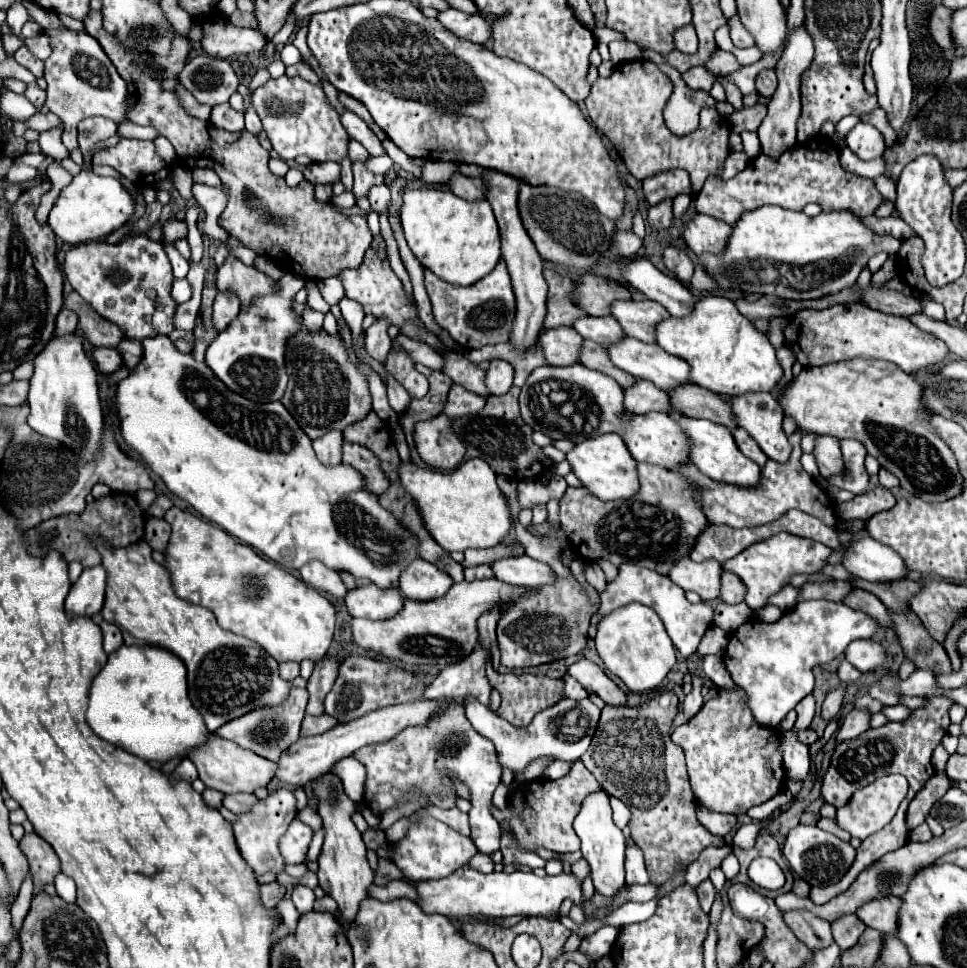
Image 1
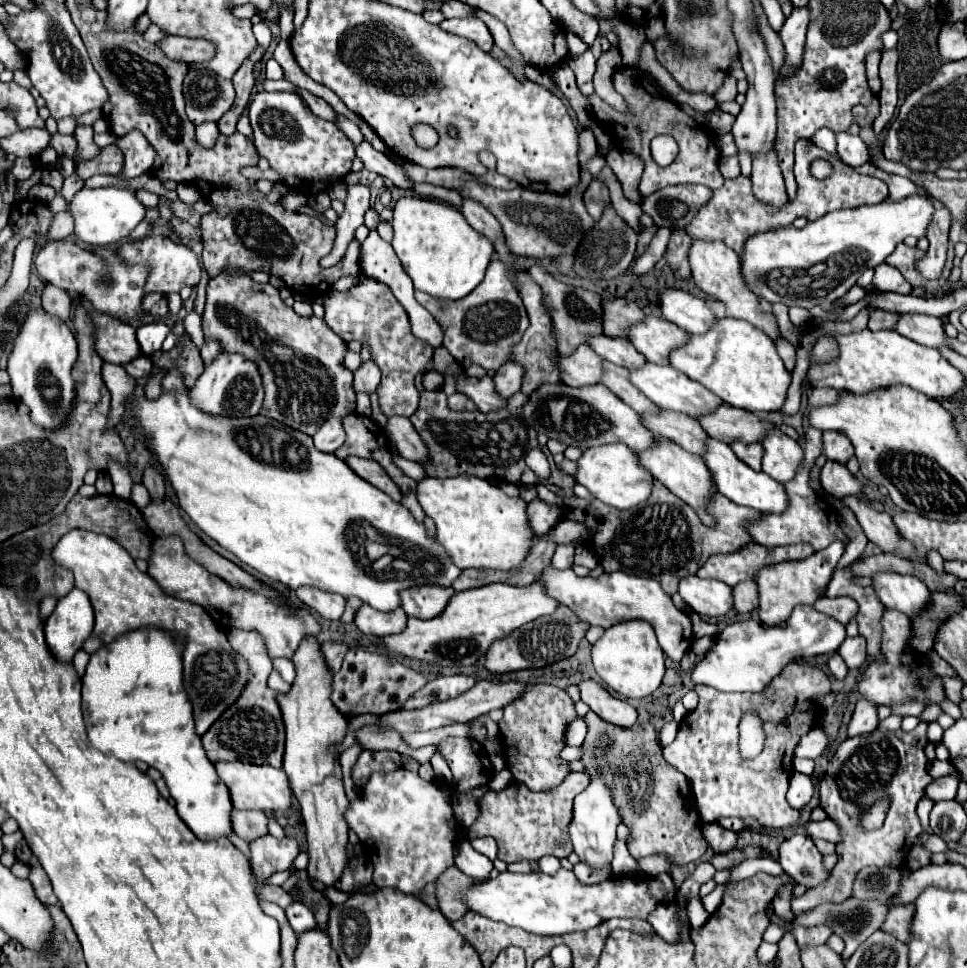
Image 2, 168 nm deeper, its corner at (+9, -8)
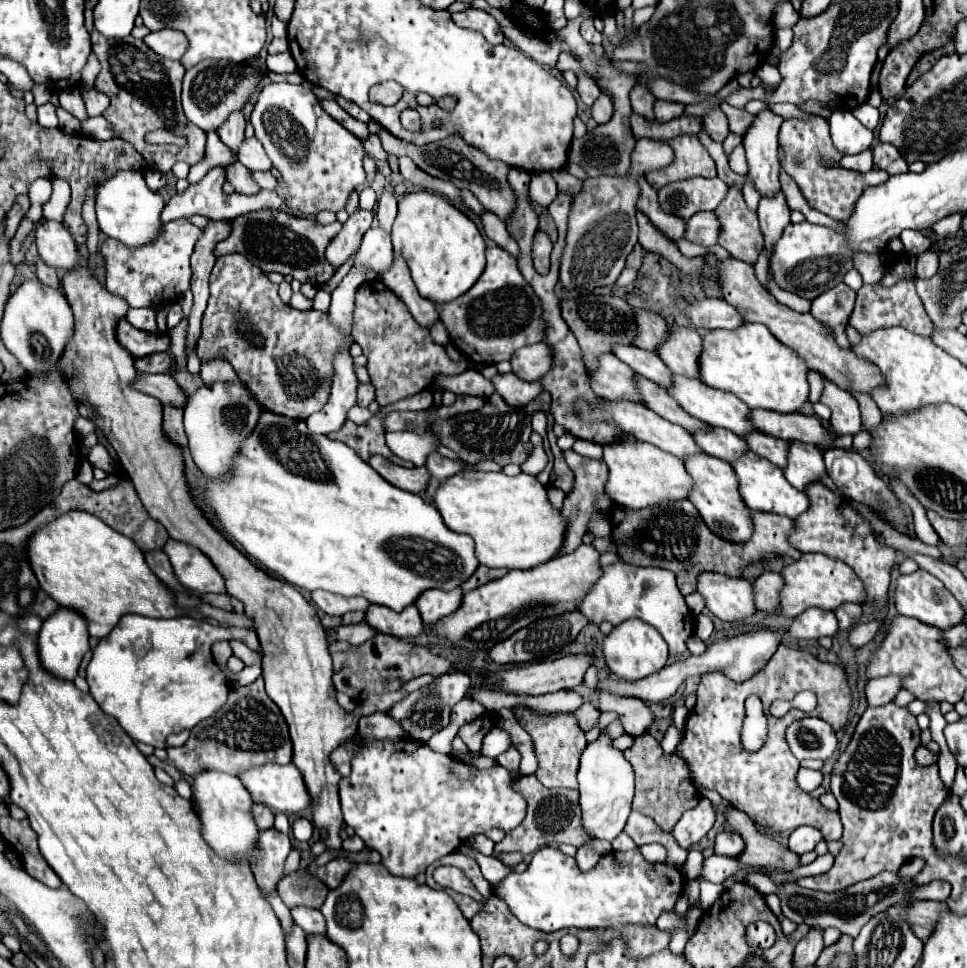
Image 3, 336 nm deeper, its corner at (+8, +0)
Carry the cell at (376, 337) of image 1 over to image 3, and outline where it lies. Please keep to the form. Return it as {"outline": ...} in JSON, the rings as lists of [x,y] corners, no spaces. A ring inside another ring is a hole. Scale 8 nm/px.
{"outline":[[[360,386],[358,388],[358,406],[366,408],[374,400],[374,386]]]}

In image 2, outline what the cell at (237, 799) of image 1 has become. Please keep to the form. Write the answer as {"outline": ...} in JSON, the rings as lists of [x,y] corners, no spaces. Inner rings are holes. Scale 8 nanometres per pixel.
{"outline":[[[233,810],[231,828],[239,838],[251,842],[253,838],[267,834],[267,816],[261,810]]]}

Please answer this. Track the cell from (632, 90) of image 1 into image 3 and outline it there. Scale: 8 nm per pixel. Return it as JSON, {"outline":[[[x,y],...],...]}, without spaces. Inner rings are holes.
{"outline":[[[688,134],[678,136],[670,144],[676,152],[676,160],[664,170],[656,170],[656,172],[646,174],[646,180],[652,188],[660,190],[664,184],[688,180],[694,176],[702,176],[702,178],[716,176],[716,164],[696,134],[692,138]]]}

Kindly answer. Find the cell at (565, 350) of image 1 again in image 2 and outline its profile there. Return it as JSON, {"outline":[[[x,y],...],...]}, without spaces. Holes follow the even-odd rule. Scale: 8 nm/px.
{"outline":[[[581,344],[575,348],[569,356],[557,356],[557,368],[561,382],[567,386],[585,386],[585,384],[597,384],[597,376],[601,376],[601,356],[597,356],[587,344]]]}

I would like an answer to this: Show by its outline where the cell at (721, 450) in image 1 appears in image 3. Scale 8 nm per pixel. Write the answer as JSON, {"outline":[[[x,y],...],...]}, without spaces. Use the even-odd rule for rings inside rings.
{"outline":[[[746,452],[746,456],[742,456],[738,462],[732,462],[732,466],[740,480],[740,494],[750,510],[782,514],[782,516],[788,516],[794,520],[802,512],[806,512],[806,508],[810,506],[808,496],[804,492],[798,492],[792,484],[788,484],[784,478],[784,472],[778,466],[774,466],[772,462],[764,460],[762,456],[758,456],[754,452]]]}

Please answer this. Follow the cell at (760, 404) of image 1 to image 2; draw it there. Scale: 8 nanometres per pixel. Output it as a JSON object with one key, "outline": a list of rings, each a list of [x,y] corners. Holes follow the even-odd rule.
{"outline":[[[771,428],[761,440],[763,446],[763,472],[777,482],[789,482],[803,458],[799,444],[785,436],[779,428]]]}

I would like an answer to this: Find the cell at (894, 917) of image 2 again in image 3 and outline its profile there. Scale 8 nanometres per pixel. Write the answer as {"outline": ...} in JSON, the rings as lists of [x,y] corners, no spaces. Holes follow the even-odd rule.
{"outline":[[[914,900],[908,908],[910,916],[910,926],[914,928],[914,934],[920,940],[928,940],[930,934],[934,932],[936,922],[940,920],[942,912],[950,910],[944,902],[928,902],[928,900]]]}

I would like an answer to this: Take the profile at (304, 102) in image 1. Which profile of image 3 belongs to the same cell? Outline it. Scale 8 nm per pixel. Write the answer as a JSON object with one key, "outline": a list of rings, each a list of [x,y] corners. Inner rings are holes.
{"outline":[[[288,82],[266,84],[258,96],[250,122],[256,130],[256,138],[262,142],[268,158],[272,160],[272,168],[280,172],[276,194],[284,200],[284,204],[290,208],[292,214],[314,216],[322,210],[338,212],[346,206],[350,192],[356,190],[356,186],[364,184],[366,174],[362,168],[362,158],[366,156],[366,152],[362,140],[356,138],[352,132],[348,132],[342,124],[338,124],[330,114],[326,114],[324,108],[320,106],[320,100],[312,94],[310,88]]]}

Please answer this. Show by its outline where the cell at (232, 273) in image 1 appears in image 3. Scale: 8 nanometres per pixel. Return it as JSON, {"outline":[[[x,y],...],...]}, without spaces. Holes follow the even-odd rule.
{"outline":[[[230,254],[216,260],[216,266],[210,274],[208,312],[204,312],[202,318],[202,334],[196,344],[196,354],[202,364],[212,358],[230,362],[238,378],[250,388],[258,402],[266,406],[266,410],[296,420],[306,420],[310,414],[322,410],[330,394],[330,380],[334,372],[332,358],[342,344],[346,344],[346,340],[330,324],[328,314],[318,310],[300,312],[284,304],[278,296],[276,284],[272,284],[258,266],[246,260],[246,256]]]}

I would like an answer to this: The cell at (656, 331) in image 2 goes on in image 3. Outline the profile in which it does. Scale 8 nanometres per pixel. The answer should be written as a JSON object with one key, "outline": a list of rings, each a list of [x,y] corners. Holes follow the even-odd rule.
{"outline":[[[672,328],[668,342],[658,350],[658,356],[674,374],[696,380],[700,380],[700,354],[702,338],[690,328]]]}

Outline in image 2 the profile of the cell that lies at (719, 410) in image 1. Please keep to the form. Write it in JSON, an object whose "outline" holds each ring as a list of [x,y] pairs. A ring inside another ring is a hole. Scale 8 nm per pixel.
{"outline":[[[721,404],[713,412],[701,416],[699,424],[711,438],[721,440],[725,444],[731,444],[733,440],[757,442],[769,430],[769,422],[761,420],[757,414],[733,408],[729,404]]]}

